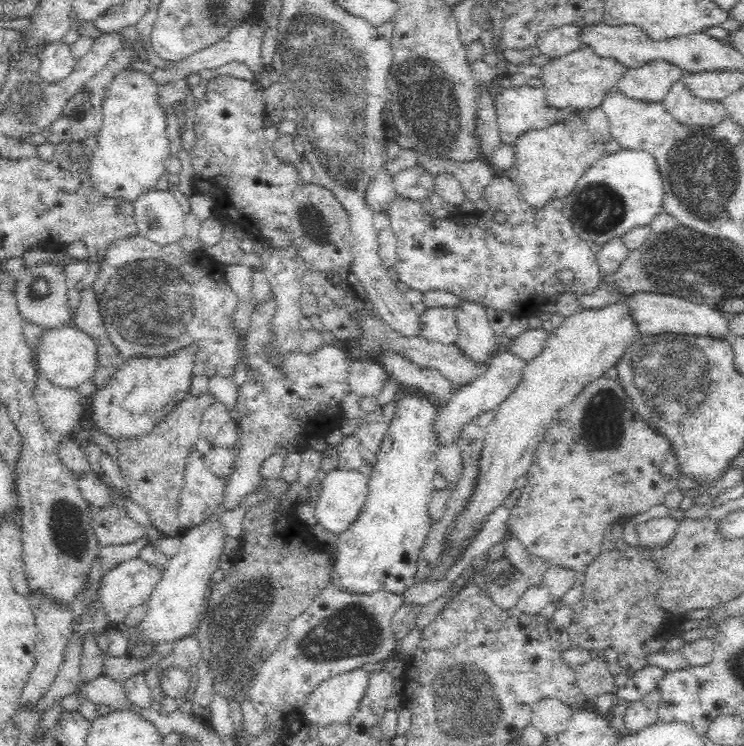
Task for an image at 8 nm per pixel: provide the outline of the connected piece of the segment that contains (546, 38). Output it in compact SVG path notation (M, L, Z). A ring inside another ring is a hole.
M564 24L543 32L537 40L537 48L551 59L574 52L584 46L583 28L582 24Z

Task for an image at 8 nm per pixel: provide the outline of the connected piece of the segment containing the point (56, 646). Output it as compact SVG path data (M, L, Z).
M31 596L33 615L35 616L35 626L37 638L35 641L34 664L24 688L22 689L18 706L24 709L36 708L40 698L46 694L48 686L54 682L59 671L59 666L64 658L64 648L68 644L71 636L72 623L74 620L71 608L54 608L49 604L49 600L37 599Z

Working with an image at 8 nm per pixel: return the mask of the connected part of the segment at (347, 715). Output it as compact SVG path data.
M360 668L320 681L306 696L300 711L304 720L317 727L349 723L366 692L368 673Z

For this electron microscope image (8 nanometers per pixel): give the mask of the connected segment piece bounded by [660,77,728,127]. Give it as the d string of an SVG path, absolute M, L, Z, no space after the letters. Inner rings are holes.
M684 77L672 84L668 94L660 102L676 121L688 127L714 126L728 118L721 101L704 101L692 95L692 90L684 83Z

